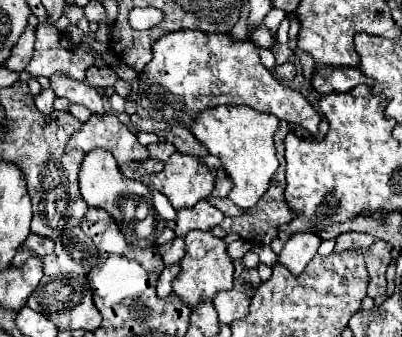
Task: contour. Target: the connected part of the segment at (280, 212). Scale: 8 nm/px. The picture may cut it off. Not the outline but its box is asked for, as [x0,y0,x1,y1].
[211,122,297,246]

